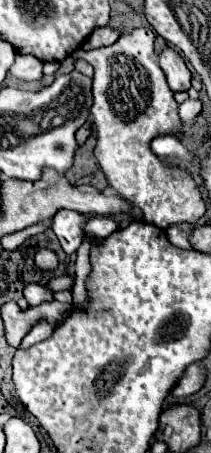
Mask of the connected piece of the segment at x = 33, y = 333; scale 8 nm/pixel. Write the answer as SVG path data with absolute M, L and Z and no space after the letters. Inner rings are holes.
M38 322L38 324L24 336L24 340L22 340L22 344L20 344L20 350L28 350L30 346L34 346L34 344L50 338L50 336L52 336L52 330L54 330L54 328L52 328L50 324Z

